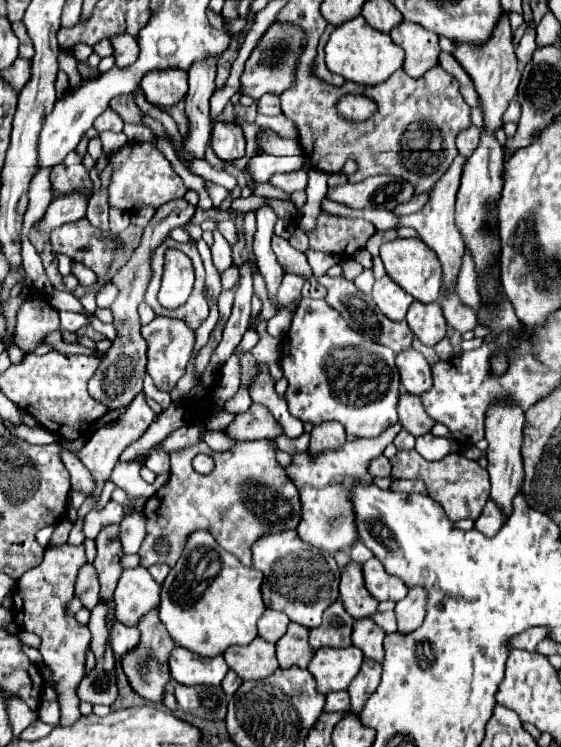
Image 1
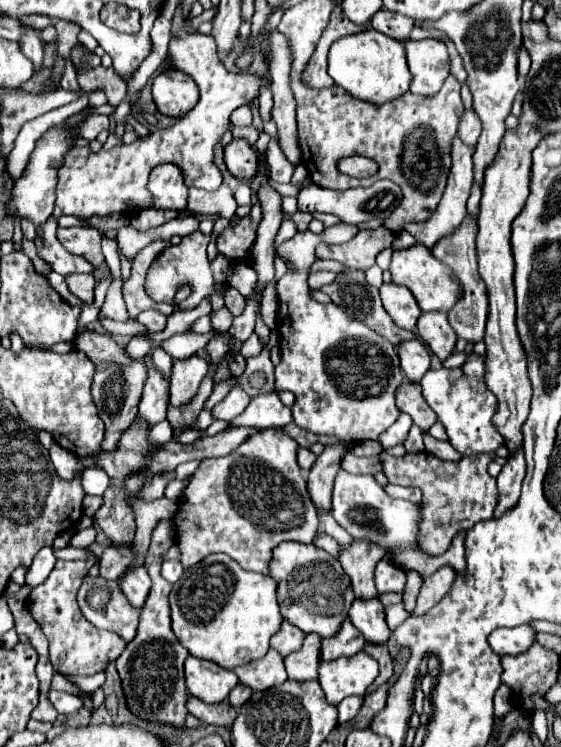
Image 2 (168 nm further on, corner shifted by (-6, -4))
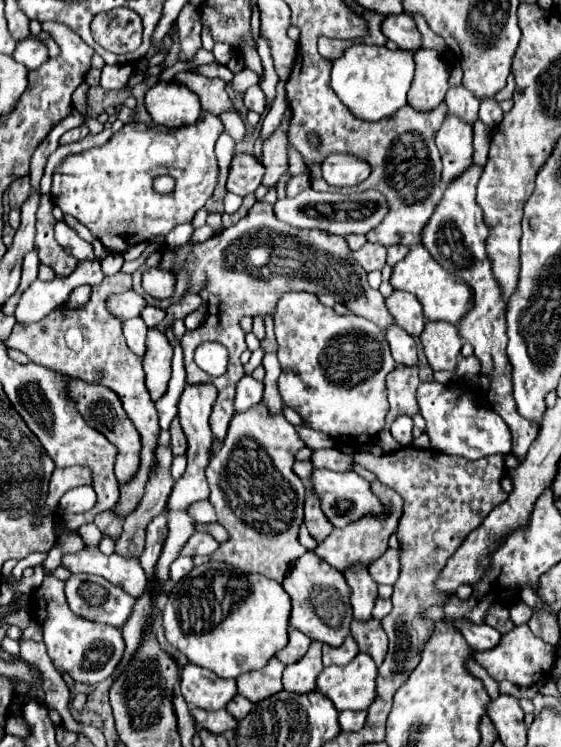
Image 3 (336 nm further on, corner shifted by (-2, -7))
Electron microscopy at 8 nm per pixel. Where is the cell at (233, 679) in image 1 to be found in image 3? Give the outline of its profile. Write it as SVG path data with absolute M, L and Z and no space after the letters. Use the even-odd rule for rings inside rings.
M239 694L227 704L227 712L229 712L235 720L243 720L243 718L249 714L251 708L253 708L253 704L251 704L249 700L245 700L243 696L239 696Z

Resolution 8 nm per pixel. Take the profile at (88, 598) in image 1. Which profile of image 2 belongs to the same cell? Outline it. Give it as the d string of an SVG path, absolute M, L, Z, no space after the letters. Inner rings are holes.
M107 547L99 559L99 577L103 577L105 581L115 581L131 563L133 559L133 549L125 549L125 553L121 553L121 549L117 547Z

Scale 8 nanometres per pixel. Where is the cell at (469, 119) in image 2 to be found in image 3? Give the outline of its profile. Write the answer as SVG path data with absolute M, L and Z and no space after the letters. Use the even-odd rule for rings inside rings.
M463 84L449 88L447 96L445 96L445 104L449 108L449 112L461 116L463 120L469 120L469 124L473 124L477 120L477 110L479 110L479 100L475 98L473 92L469 92Z

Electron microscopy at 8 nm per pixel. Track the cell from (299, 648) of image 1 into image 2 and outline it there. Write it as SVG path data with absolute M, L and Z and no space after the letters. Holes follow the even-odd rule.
M309 633L309 635L305 635L301 649L293 651L285 657L285 669L287 669L289 679L295 679L295 681L317 679L317 667L321 661L319 641L321 641L321 637L317 633Z

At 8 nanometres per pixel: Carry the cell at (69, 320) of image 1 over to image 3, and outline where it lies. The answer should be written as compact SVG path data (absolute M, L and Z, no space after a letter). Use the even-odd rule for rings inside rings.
M139 316L139 318L129 318L129 320L125 320L125 324L123 324L123 334L125 334L127 346L129 346L131 352L137 354L139 358L143 358L143 356L145 356L145 350L147 350L147 346L145 346L147 330L149 330L149 328L147 328L147 324L141 320L141 316Z

